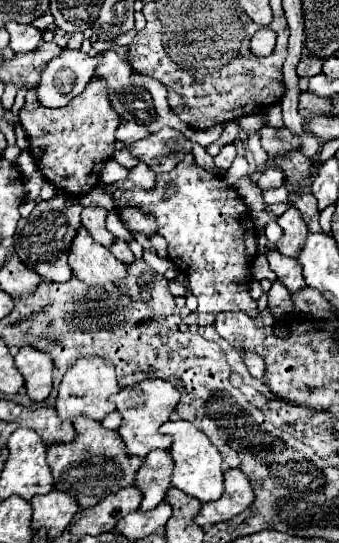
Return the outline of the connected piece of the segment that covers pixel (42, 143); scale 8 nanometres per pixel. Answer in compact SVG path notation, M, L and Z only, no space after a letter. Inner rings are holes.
M94 76L94 80L86 84L84 92L70 100L66 108L42 108L42 104L38 104L36 100L36 88L32 88L28 92L24 108L18 112L18 118L28 134L28 150L36 158L38 170L50 184L54 184L56 188L64 184L64 192L72 196L84 196L86 192L94 190L94 186L100 180L100 170L114 154L114 134L120 124L120 116L114 112L114 106L108 98L106 80ZM74 186L90 188L78 188L78 192L74 192Z

